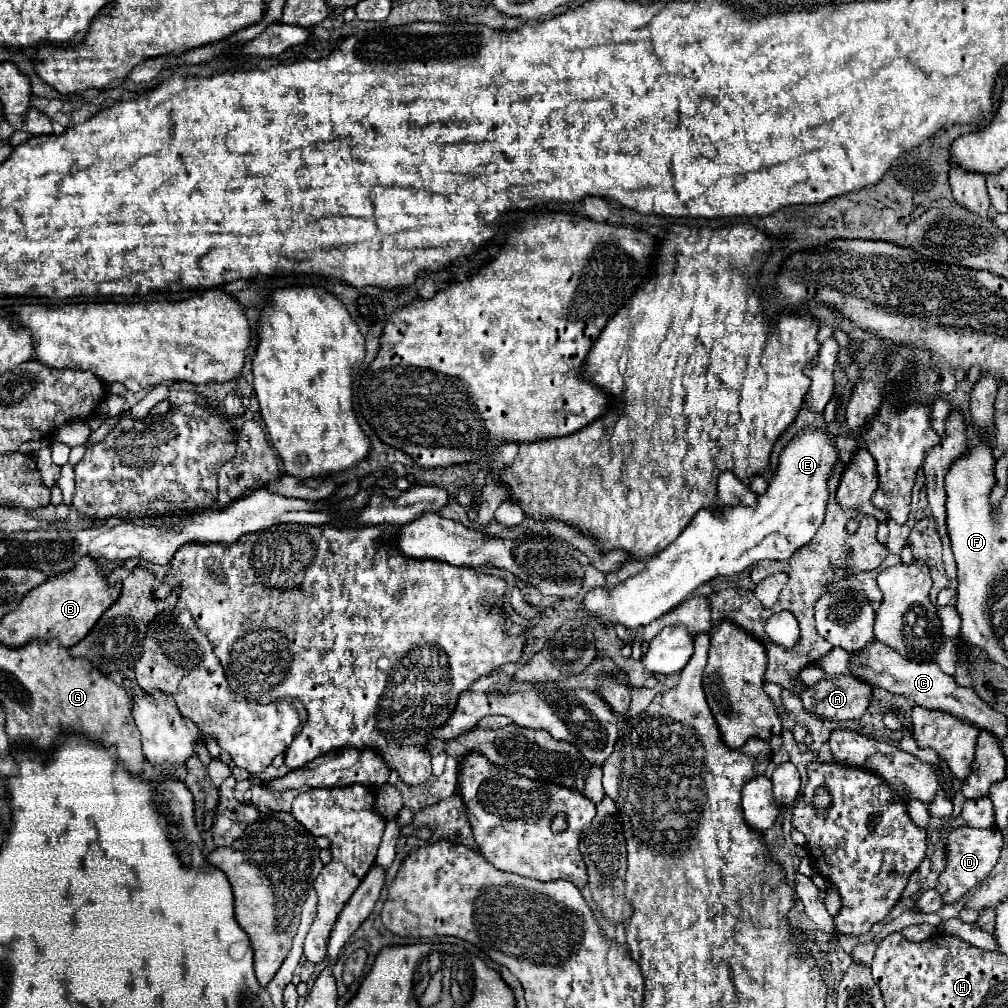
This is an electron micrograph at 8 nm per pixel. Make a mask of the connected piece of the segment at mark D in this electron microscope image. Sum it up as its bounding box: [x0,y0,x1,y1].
[936,826,1004,904]

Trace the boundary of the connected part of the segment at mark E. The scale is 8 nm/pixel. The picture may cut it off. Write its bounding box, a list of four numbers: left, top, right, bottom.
[582,428,836,626]

